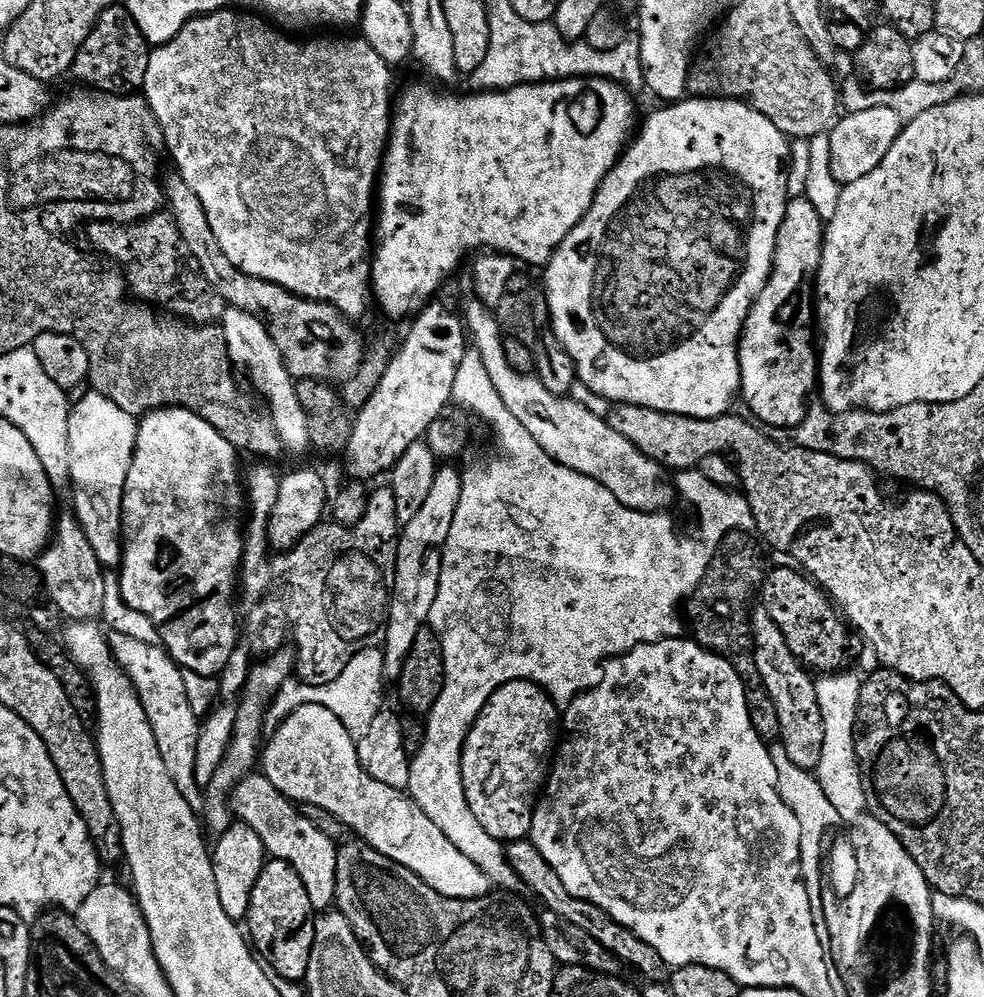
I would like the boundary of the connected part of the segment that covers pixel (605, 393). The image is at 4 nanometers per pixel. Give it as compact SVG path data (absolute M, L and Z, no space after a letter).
M685 98L669 103L667 106L660 106L657 112L649 114L648 121L641 128L639 125L638 135L625 147L616 165L608 171L608 176L601 182L600 189L596 191L596 196L592 200L592 205L588 207L588 212L576 223L574 230L570 230L568 237L557 246L552 259L548 261L546 267L543 269L543 272L545 272L542 295L548 302L550 325L554 335L557 336L558 342L561 343L561 346L565 348L566 354L572 359L575 368L575 379L580 384L584 383L594 395L601 396L604 400L612 400L611 403L613 405L633 404L634 406L649 408L655 412L669 412L670 414L689 416L690 418L702 418L703 420L729 415L732 403L737 399L740 390L740 353L738 351L738 345L744 331L744 325L749 319L754 307L754 301L760 289L764 287L764 283L768 281L768 277L772 274L772 259L776 256L776 238L781 226L781 218L788 208L788 201L790 199L788 190L790 176L788 172L784 173L784 159L788 156L788 144L790 145L789 137L784 136L782 130L778 130L778 126L774 126L774 122L770 122L770 118L766 118L766 114L754 110L750 105L744 103L743 100Z

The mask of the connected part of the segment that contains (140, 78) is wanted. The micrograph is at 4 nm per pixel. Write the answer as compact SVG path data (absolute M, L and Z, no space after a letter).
M117 6L108 8L96 19L96 25L92 28L91 34L82 42L78 54L74 58L70 72L81 80L81 85L95 90L100 94L136 94L144 87L146 78L146 66L148 65L148 53L150 45L144 39L142 30L134 22L134 18L128 12L127 7Z

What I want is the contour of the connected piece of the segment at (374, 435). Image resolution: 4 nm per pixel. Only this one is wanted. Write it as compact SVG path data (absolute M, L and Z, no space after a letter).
M429 303L411 321L412 329L409 330L404 345L395 349L386 374L382 374L382 382L378 382L378 390L374 390L370 402L366 402L366 406L355 413L346 453L347 475L353 480L368 482L371 481L371 476L376 476L379 472L391 473L398 458L406 454L411 444L423 441L428 435L428 427L445 415L444 407L447 404L453 403L454 378L458 374L458 366L462 366L466 351L466 325L457 313L455 316L452 312L444 312L443 306L436 303Z

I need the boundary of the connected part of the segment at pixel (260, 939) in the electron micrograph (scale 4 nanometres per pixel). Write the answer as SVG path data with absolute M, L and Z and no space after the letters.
M273 859L265 863L262 874L258 882L254 882L254 890L250 894L246 921L255 955L277 977L280 975L284 980L300 981L307 977L316 921L310 894L306 894L306 886L302 886L302 878L298 878L298 870L294 870L294 866Z

